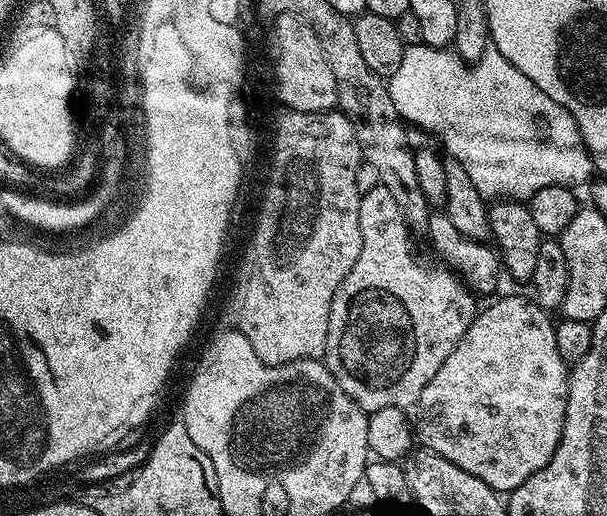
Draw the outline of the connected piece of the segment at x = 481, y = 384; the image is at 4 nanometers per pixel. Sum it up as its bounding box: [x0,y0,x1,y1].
[415,296,571,495]

